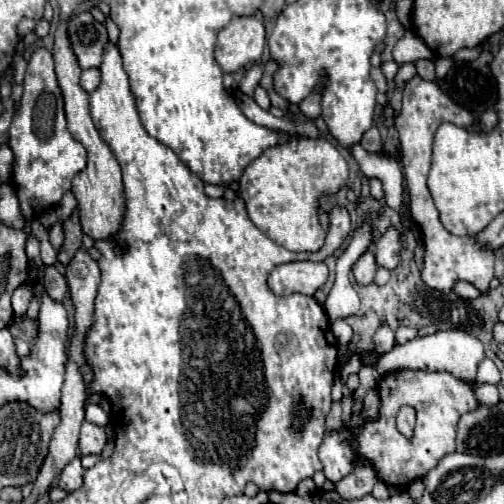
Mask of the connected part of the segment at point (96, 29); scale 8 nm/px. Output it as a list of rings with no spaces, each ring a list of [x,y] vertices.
[[[81,12],[69,20],[67,28],[73,54],[79,68],[99,68],[101,52],[107,44],[107,30],[89,12]]]

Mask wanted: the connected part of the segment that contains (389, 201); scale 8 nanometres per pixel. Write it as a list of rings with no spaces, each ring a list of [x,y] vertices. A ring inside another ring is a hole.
[[[359,144],[351,148],[355,160],[361,166],[361,172],[369,178],[379,178],[383,182],[383,192],[385,192],[385,204],[399,212],[401,210],[401,200],[403,200],[403,174],[401,174],[401,164],[387,156],[387,154],[369,154],[365,152]]]

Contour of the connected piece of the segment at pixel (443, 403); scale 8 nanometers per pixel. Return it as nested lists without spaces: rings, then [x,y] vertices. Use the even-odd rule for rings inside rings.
[[[387,372],[379,378],[377,392],[381,398],[379,416],[367,420],[355,436],[347,438],[347,444],[361,462],[375,468],[383,484],[395,488],[409,488],[411,482],[421,480],[431,468],[435,468],[445,454],[455,452],[459,418],[479,406],[473,384],[467,384],[465,380],[459,380],[447,372]],[[403,406],[413,406],[417,412],[417,424],[411,438],[405,438],[395,426],[395,416]]]

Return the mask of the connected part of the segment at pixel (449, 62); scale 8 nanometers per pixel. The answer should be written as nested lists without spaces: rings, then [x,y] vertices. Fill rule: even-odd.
[[[436,57],[434,60],[435,71],[438,79],[443,79],[454,64],[452,57]]]

